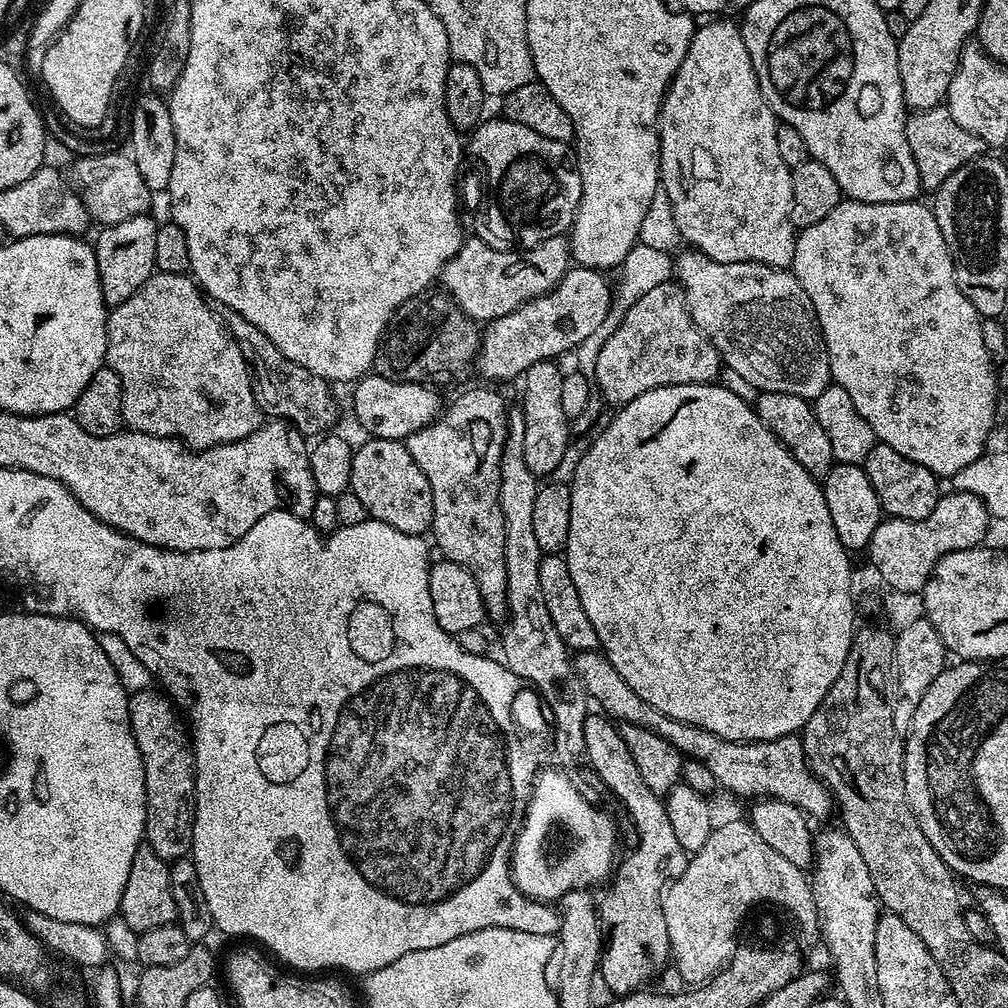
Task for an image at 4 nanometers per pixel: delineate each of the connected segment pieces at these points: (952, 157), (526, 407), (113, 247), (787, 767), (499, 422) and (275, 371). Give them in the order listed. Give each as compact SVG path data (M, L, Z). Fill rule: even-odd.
M944 106L913 111L905 119L904 129L906 140L910 142L910 150L918 166L921 185L929 190L940 188L942 182L946 182L946 178L954 174L954 170L958 170L968 160L981 155L986 148L983 140L979 140L977 136L958 126L958 122L954 122L954 118Z
M540 360L524 372L524 401L518 404L524 415L522 430L522 454L526 458L526 466L537 478L548 478L552 471L564 460L568 452L568 424L570 417L562 414L562 382L565 373L560 372L559 363L552 360Z
M151 215L126 218L117 224L110 224L99 229L94 251L96 265L100 275L100 285L104 295L104 303L115 306L126 302L126 298L134 295L156 271L154 262L154 238L156 237L157 221L151 220Z
M603 651L576 652L572 665L585 692L595 703L596 700L600 703L601 713L657 732L670 741L681 756L706 762L721 789L729 788L736 796L781 800L793 804L809 817L824 816L833 811L833 797L824 787L824 781L819 780L808 767L808 761L804 759L804 741L799 735L779 736L777 740L727 740L705 728L670 718L650 706L650 702L638 698L638 694L626 686L622 674L614 670Z
M472 388L464 392L439 418L426 427L411 432L406 441L414 462L426 474L432 487L431 535L436 535L440 556L462 566L478 582L487 619L503 621L508 615L508 583L506 582L506 522L500 505L500 459L508 438L506 403L488 388Z
M221 307L218 315L228 332L235 338L242 350L242 358L246 358L248 370L252 374L252 393L256 406L265 417L286 420L293 428L297 428L305 437L312 438L324 434L336 420L337 397L332 395L329 381L323 380L318 374L308 372L306 366L298 366L254 322L246 322L242 314L233 308Z

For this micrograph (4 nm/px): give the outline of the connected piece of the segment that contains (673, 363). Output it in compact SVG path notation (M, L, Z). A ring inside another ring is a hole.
M675 283L646 290L621 316L620 325L596 356L594 384L606 403L623 406L650 388L711 384L721 375L720 351L697 329L684 304L683 291Z

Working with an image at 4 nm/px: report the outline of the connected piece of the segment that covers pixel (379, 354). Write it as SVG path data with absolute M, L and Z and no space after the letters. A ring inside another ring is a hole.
M440 290L432 291L411 296L396 307L396 315L384 327L384 337L376 347L375 375L401 380L403 384L441 386L450 383L459 372L466 371L468 364L470 368L470 361L482 339L481 329L451 296Z

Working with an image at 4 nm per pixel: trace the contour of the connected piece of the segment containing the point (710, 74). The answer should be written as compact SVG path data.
M712 18L709 24L704 24L695 29L688 52L684 55L679 70L673 76L668 91L664 93L658 117L658 135L660 137L660 183L666 194L669 195L673 206L673 218L676 221L679 235L688 239L693 249L699 250L711 260L723 264L765 264L767 268L788 270L792 267L794 246L797 233L790 219L790 206L792 205L792 169L778 158L778 138L776 125L778 117L772 107L764 101L760 92L760 83L752 65L750 54L746 50L746 42L740 36L740 24L732 18Z

